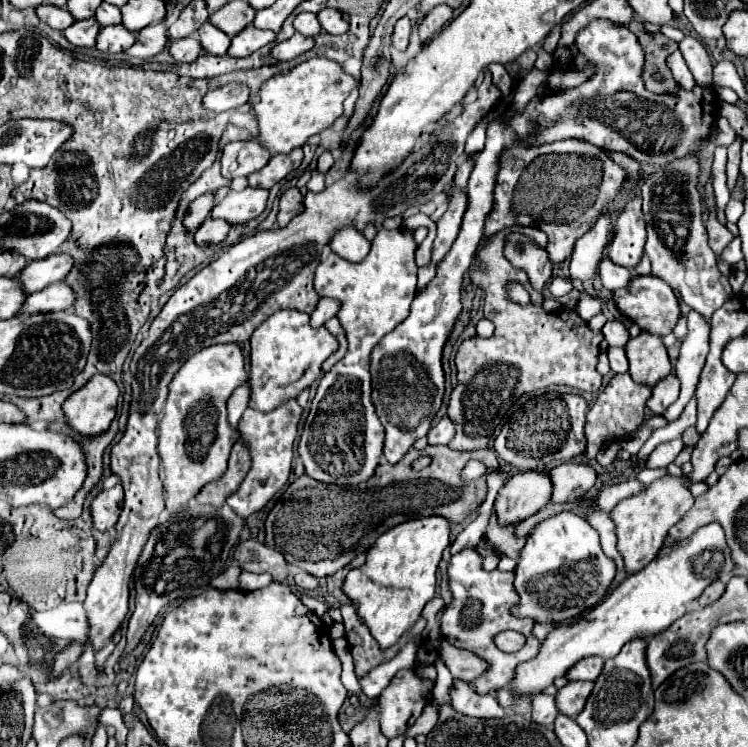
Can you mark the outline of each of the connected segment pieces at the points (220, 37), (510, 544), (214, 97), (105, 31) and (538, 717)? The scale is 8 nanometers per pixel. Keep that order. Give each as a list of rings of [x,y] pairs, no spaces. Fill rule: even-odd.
[[[202,25],[202,29],[198,29],[200,35],[200,43],[204,47],[204,51],[214,53],[214,55],[222,55],[228,53],[230,47],[230,37],[224,31],[218,31],[214,25]]]
[[[492,511],[490,521],[488,521],[488,527],[486,527],[486,531],[484,531],[484,539],[490,541],[500,555],[518,559],[518,557],[520,557],[520,551],[522,551],[522,547],[526,545],[526,539],[528,539],[528,535],[524,535],[524,537],[518,537],[518,535],[516,535],[518,525],[520,525],[520,523],[500,525],[496,513]]]
[[[228,83],[228,85],[222,85],[214,91],[210,91],[204,97],[204,107],[214,113],[222,113],[222,111],[232,111],[248,101],[250,101],[250,87],[248,85]]]
[[[110,25],[102,27],[98,33],[96,49],[106,53],[124,53],[136,43],[136,33],[128,31],[124,25]]]
[[[534,695],[532,699],[532,721],[538,723],[538,725],[552,725],[554,723],[554,717],[558,715],[558,709],[554,705],[554,697],[550,695]]]

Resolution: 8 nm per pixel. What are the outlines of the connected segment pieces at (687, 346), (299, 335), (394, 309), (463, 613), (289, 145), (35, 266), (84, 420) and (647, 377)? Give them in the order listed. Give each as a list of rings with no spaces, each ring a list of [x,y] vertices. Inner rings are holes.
[[[690,311],[688,313],[688,335],[682,341],[680,357],[674,367],[676,377],[680,379],[682,387],[680,387],[678,399],[664,413],[666,421],[674,421],[696,391],[698,377],[700,377],[700,371],[706,361],[706,353],[708,353],[708,333],[710,333],[710,325],[698,313]]]
[[[278,311],[262,323],[250,339],[250,399],[248,407],[268,413],[282,401],[296,397],[304,387],[312,385],[322,369],[322,363],[336,351],[336,339],[324,329],[314,329],[310,317],[302,311]]]
[[[380,229],[372,241],[370,253],[360,263],[342,261],[330,253],[316,269],[316,291],[342,301],[338,319],[348,337],[348,351],[344,359],[320,379],[298,443],[306,475],[316,481],[358,485],[372,477],[382,457],[384,427],[370,401],[370,353],[380,339],[394,331],[394,325],[400,325],[410,313],[410,303],[416,295],[414,285],[418,271],[414,251],[416,243],[410,229]]]
[[[464,549],[458,555],[452,555],[448,565],[448,587],[452,593],[452,603],[442,613],[442,635],[446,641],[450,641],[456,647],[462,647],[466,651],[472,651],[480,659],[488,663],[486,673],[482,673],[478,679],[470,681],[474,691],[478,695],[494,693],[506,685],[512,683],[516,675],[516,667],[522,661],[530,661],[538,655],[542,641],[534,635],[534,619],[530,617],[514,617],[512,607],[518,605],[518,593],[514,589],[514,573],[502,573],[502,571],[484,571],[482,569],[482,557],[474,549]],[[500,631],[518,631],[526,637],[526,645],[516,653],[504,653],[496,647],[494,637]]]
[[[308,59],[288,73],[278,73],[268,79],[254,103],[254,113],[258,115],[260,143],[270,149],[270,153],[290,153],[302,147],[312,135],[332,127],[332,123],[344,113],[344,99],[352,93],[358,81],[348,75],[338,61],[332,59]]]
[[[52,253],[42,261],[30,261],[30,265],[26,265],[26,269],[20,273],[20,281],[22,285],[26,285],[28,293],[34,293],[46,289],[52,283],[64,281],[72,267],[74,257],[66,253]]]
[[[98,373],[62,405],[68,425],[80,435],[104,433],[116,417],[120,389],[110,375]]]
[[[642,329],[638,337],[626,343],[626,357],[630,363],[628,373],[638,383],[654,385],[666,377],[666,373],[670,373],[670,361],[662,337],[650,331]]]

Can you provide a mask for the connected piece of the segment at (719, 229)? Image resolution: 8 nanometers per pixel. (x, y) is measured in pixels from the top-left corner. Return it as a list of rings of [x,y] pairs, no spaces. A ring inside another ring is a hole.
[[[712,213],[710,215],[710,219],[706,221],[706,229],[708,229],[708,235],[710,235],[710,239],[708,239],[708,243],[710,243],[710,247],[714,249],[714,253],[722,253],[722,249],[732,241],[732,233],[724,227],[724,225],[720,225],[718,221],[716,221],[716,215]]]

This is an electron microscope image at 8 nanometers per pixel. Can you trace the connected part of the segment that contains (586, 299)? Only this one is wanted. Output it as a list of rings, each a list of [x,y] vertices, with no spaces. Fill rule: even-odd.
[[[582,283],[574,285],[574,289],[580,291],[580,299],[578,299],[578,303],[576,303],[576,313],[578,313],[584,321],[588,321],[588,319],[592,319],[596,313],[600,313],[600,299],[590,297],[590,295],[586,293],[586,289],[582,287]]]

